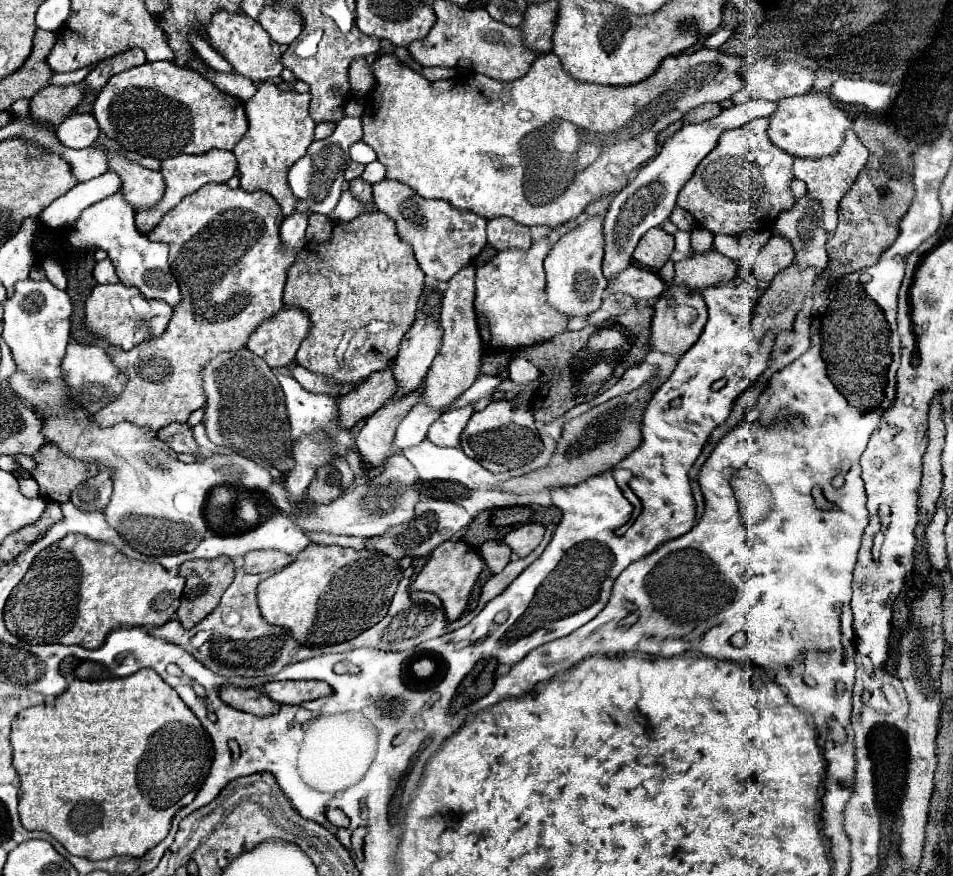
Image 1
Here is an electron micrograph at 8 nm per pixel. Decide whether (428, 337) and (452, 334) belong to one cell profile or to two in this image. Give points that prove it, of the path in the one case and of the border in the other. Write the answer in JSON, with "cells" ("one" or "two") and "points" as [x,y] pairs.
{"cells":"two","points":[[422,389],[431,364],[440,348],[440,339],[443,331],[440,329],[439,317]]}

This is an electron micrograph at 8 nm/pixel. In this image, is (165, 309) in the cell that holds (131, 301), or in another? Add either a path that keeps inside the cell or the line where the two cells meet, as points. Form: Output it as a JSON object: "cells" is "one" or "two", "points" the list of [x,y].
{"cells":"one","points":[[148,313]]}

